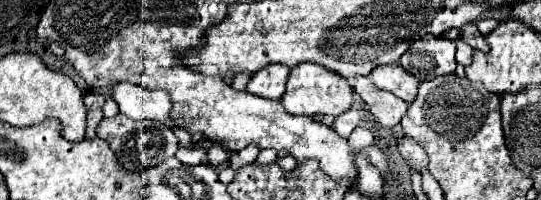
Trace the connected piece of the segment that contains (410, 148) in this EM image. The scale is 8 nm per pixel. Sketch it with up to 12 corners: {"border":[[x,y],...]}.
{"border":[[399,138],[403,160],[417,172],[427,168],[427,154],[411,138]]}

